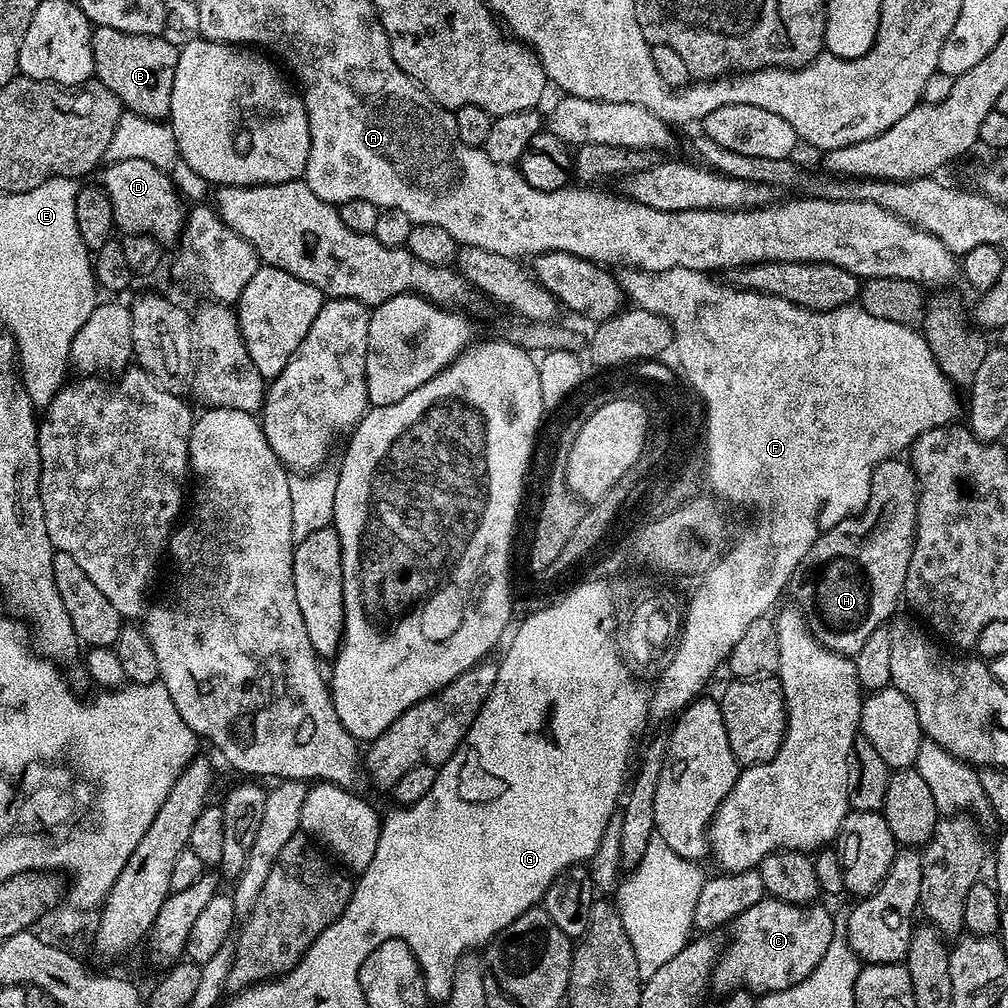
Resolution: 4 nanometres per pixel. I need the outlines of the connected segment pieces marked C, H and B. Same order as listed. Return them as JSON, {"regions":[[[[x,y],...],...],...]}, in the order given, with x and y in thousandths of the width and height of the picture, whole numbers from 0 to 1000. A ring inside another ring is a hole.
{"regions":[[[[759,891],[748,899],[744,899],[744,903],[730,910],[724,918],[726,934],[723,937],[721,934],[720,939],[715,943],[714,950],[710,954],[710,961],[706,963],[705,983],[721,986],[737,982],[747,986],[761,986],[780,982],[800,971],[808,962],[808,958],[815,954],[819,942],[823,942],[823,935],[830,928],[829,917],[825,914],[824,907],[815,898],[816,896],[813,895],[781,897],[775,893]]],[[[900,455],[876,456],[865,471],[865,485],[861,488],[857,509],[850,516],[833,516],[826,524],[818,523],[811,532],[808,542],[800,550],[790,595],[807,633],[824,647],[848,652],[867,625],[878,622],[886,614],[889,598],[894,598],[897,578],[903,562],[903,550],[909,533],[909,494],[911,485],[905,461]]],[[[109,26],[91,30],[93,75],[119,98],[126,110],[136,111],[150,119],[163,119],[169,109],[169,93],[173,93],[173,69],[177,65],[179,48],[170,45],[162,35],[125,34]]]]}

